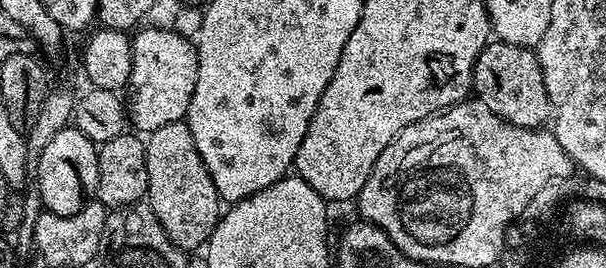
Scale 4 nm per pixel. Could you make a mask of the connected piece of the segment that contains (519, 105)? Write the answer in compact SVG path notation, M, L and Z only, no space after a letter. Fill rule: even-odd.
M498 40L490 41L473 69L472 93L476 101L495 112L495 116L519 128L535 130L544 127L553 118L551 100L547 96L547 84L543 82L543 68L537 59L536 49Z

